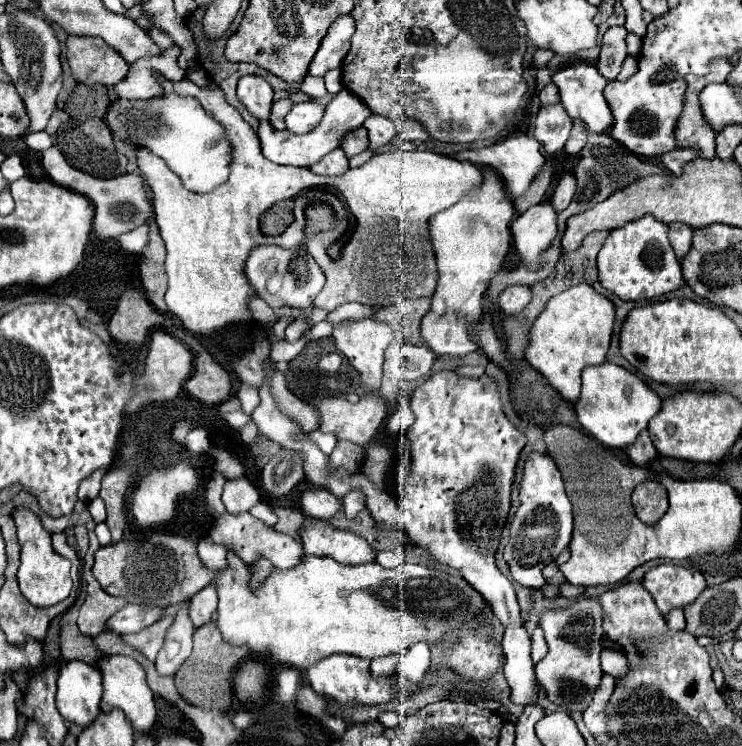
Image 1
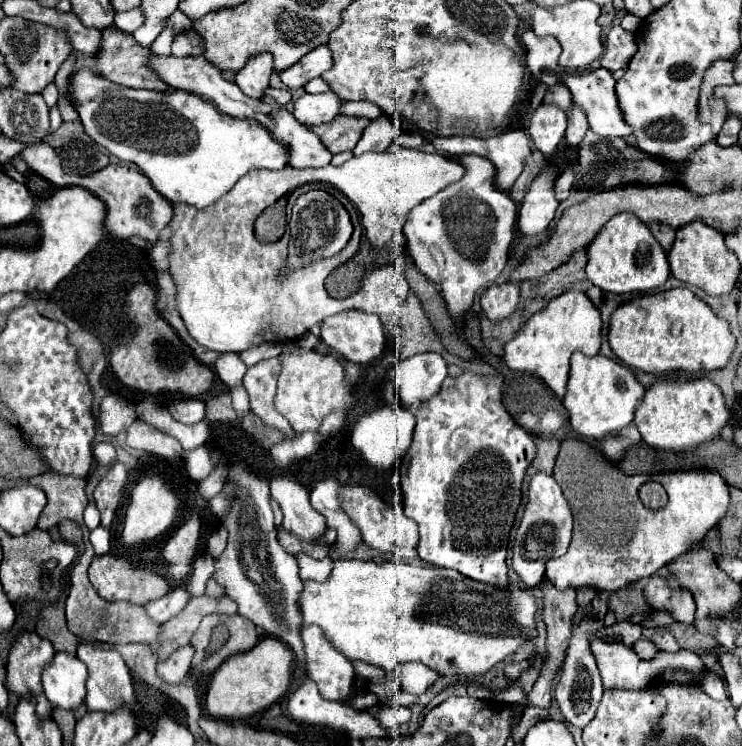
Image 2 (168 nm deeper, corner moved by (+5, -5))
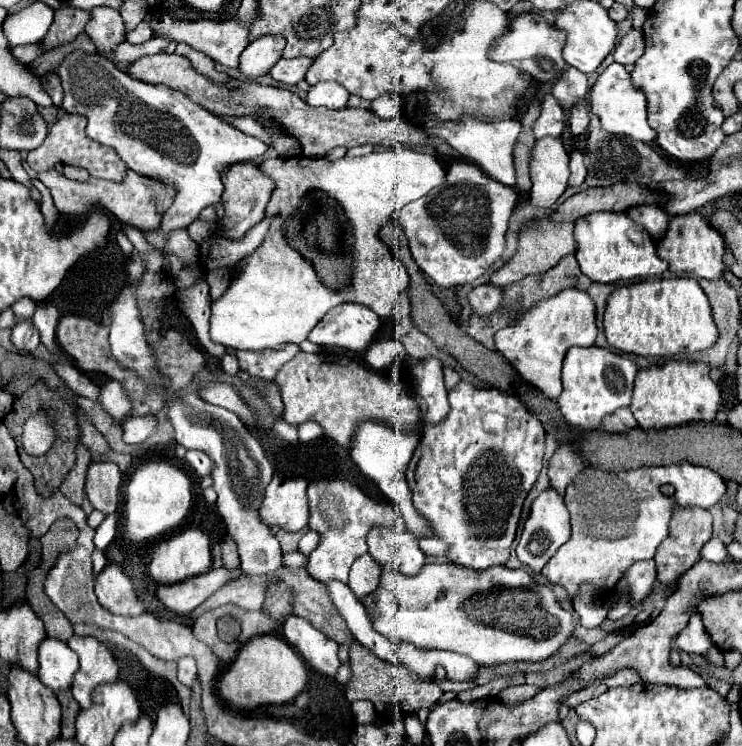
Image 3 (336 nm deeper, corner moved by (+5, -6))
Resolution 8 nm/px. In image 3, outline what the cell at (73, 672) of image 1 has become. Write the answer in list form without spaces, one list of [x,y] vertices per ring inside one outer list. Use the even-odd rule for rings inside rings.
[[[45,638],[39,644],[39,672],[37,678],[51,690],[69,688],[77,672],[77,654],[57,638]]]

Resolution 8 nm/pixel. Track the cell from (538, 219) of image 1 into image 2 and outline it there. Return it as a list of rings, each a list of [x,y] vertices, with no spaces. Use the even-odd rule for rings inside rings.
[[[547,167],[543,169],[541,177],[533,181],[533,187],[529,187],[529,193],[525,195],[525,201],[521,203],[517,217],[517,227],[523,237],[531,239],[537,237],[553,221],[559,205],[553,193],[553,181],[555,181],[555,171]]]

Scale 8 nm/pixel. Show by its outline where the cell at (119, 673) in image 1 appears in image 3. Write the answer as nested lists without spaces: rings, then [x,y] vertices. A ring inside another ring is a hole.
[[[73,634],[67,644],[79,656],[79,670],[75,672],[71,684],[73,698],[81,704],[81,708],[89,708],[93,688],[101,682],[115,682],[119,666],[109,648],[93,636]]]

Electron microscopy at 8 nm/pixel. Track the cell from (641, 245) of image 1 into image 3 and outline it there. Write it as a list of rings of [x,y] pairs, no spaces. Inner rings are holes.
[[[595,212],[587,214],[581,220],[575,222],[575,242],[577,242],[577,262],[583,274],[587,274],[593,282],[635,282],[645,280],[653,276],[661,276],[667,270],[667,264],[657,256],[653,238],[645,232],[641,232],[639,242],[627,238],[627,228],[633,224],[627,214],[617,212]]]

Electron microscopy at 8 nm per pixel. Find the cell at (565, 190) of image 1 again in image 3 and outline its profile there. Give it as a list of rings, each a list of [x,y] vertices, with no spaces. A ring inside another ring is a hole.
[[[573,150],[571,152],[571,176],[569,176],[569,186],[579,186],[585,176],[587,176],[587,168],[585,168],[585,162],[583,162],[583,154],[579,150]]]

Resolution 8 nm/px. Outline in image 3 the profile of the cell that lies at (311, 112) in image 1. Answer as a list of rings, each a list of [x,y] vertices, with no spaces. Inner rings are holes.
[[[319,82],[309,88],[307,92],[307,104],[309,106],[325,106],[325,108],[345,108],[347,106],[349,92],[345,86],[337,82]]]

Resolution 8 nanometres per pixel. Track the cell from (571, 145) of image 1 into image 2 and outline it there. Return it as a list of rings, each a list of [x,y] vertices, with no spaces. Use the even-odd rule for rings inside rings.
[[[571,107],[567,111],[567,119],[569,119],[569,127],[567,127],[565,139],[567,139],[567,143],[571,147],[575,147],[575,145],[579,145],[583,141],[589,125],[585,121],[585,113],[581,113],[581,109],[577,109],[577,107]]]

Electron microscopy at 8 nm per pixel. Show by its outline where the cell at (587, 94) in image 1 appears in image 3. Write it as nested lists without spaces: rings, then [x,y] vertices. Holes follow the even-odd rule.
[[[613,62],[605,68],[591,90],[591,112],[601,120],[601,126],[613,134],[627,134],[641,142],[653,142],[657,132],[647,122],[647,98],[643,90],[633,86],[625,66]]]

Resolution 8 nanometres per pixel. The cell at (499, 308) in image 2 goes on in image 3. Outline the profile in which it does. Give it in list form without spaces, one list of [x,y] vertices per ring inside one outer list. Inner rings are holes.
[[[483,284],[483,286],[477,286],[477,288],[469,290],[467,300],[469,300],[471,308],[479,316],[489,316],[489,314],[493,314],[501,306],[503,290],[497,288],[497,286],[491,286],[491,284]]]

